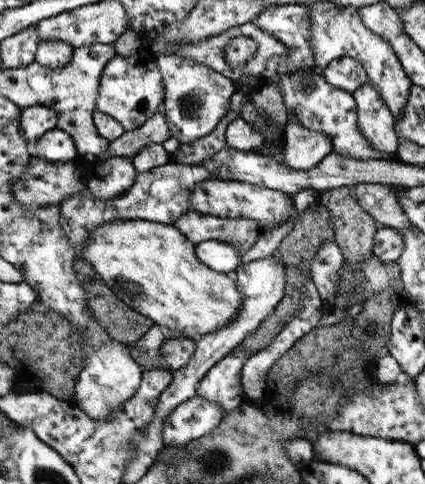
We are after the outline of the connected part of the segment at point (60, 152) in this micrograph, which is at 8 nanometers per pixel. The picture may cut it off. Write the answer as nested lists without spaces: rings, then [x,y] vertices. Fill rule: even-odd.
[[[54,129],[40,137],[32,147],[33,155],[45,158],[49,162],[67,162],[79,157],[76,141],[63,130]]]

